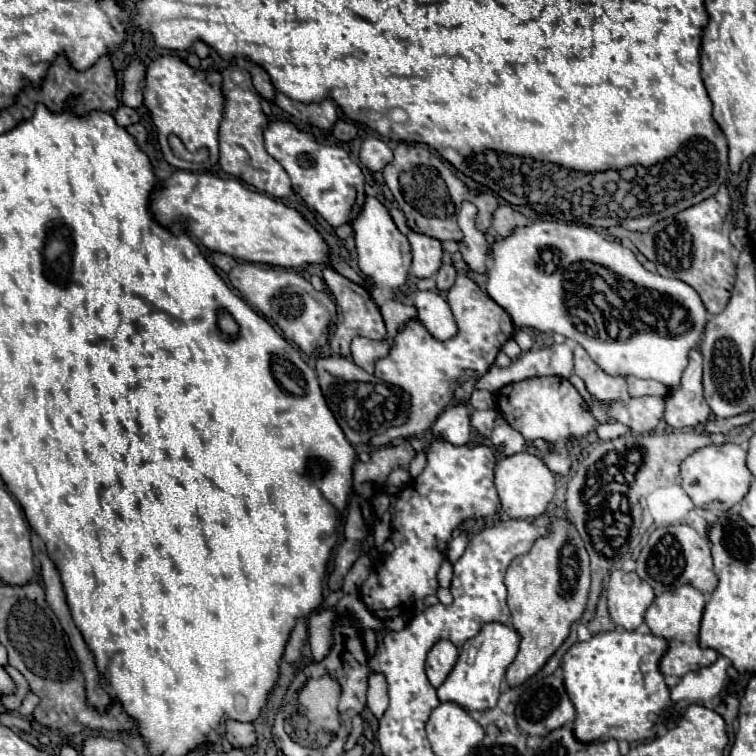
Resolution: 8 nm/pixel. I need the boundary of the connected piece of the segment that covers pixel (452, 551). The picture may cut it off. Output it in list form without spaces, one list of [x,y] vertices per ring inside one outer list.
[[[462,531],[459,537],[453,537],[453,539],[447,543],[447,559],[449,559],[451,563],[455,563],[455,561],[463,555],[463,551],[465,551],[468,543],[469,539],[465,531]]]

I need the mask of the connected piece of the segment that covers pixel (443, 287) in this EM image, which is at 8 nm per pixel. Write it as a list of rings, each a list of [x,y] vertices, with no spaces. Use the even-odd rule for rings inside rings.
[[[443,265],[439,271],[437,271],[437,275],[435,275],[435,279],[437,279],[437,289],[439,291],[447,291],[447,289],[451,289],[451,285],[453,285],[453,281],[455,281],[455,267],[453,265]]]

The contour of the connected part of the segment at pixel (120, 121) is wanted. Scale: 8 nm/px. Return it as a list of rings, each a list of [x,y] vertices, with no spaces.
[[[121,105],[121,107],[113,113],[113,119],[115,119],[117,125],[121,125],[121,127],[139,123],[139,115],[137,115],[137,111],[131,109],[131,107],[125,107],[125,105]]]

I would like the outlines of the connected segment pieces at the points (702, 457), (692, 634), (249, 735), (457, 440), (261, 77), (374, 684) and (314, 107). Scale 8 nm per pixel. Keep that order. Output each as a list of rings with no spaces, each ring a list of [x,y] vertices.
[[[723,443],[723,445],[707,445],[693,455],[689,455],[683,465],[681,465],[681,487],[685,493],[693,499],[695,507],[703,509],[705,505],[719,501],[725,505],[737,505],[741,499],[747,495],[749,485],[751,485],[751,471],[747,469],[747,451],[741,449],[739,445],[733,443]]]
[[[683,585],[675,591],[661,593],[659,597],[655,597],[651,607],[647,609],[645,623],[649,625],[651,633],[665,637],[669,643],[669,651],[661,659],[661,673],[663,675],[683,677],[689,671],[697,671],[697,669],[707,667],[717,661],[719,653],[715,649],[701,649],[699,647],[699,623],[701,623],[703,607],[705,607],[705,595],[691,585]]]
[[[227,721],[227,741],[231,743],[231,747],[237,749],[249,749],[253,745],[257,745],[257,735],[251,723],[239,723],[239,721]]]
[[[465,405],[447,407],[433,423],[433,433],[439,439],[447,439],[453,445],[467,445],[471,441],[471,423],[467,421],[469,409]]]
[[[247,63],[247,67],[249,67],[249,73],[251,73],[251,77],[253,77],[253,85],[255,85],[257,93],[259,93],[263,99],[273,101],[273,99],[275,99],[275,89],[273,89],[273,85],[271,85],[269,75],[267,75],[263,69],[259,69],[257,65],[253,65],[253,63]]]
[[[369,673],[369,691],[367,691],[367,707],[371,709],[371,713],[379,719],[385,709],[389,705],[389,697],[387,697],[387,681],[383,677],[383,673]]]
[[[277,93],[277,99],[275,103],[287,111],[289,115],[293,115],[295,119],[299,119],[301,123],[307,123],[307,125],[315,125],[319,129],[331,129],[337,121],[337,107],[331,99],[325,99],[323,103],[311,103],[311,105],[305,105],[305,103],[299,103],[299,101],[293,101],[289,99],[287,95],[283,93]]]

